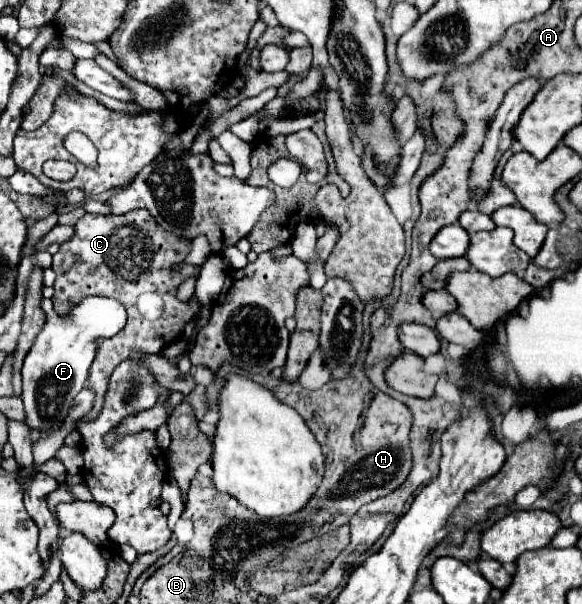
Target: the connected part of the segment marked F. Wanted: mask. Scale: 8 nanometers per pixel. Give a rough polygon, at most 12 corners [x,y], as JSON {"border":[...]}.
{"border":[[113,298],[45,326],[23,360],[25,424],[53,432],[87,382],[95,338],[125,326]]}

